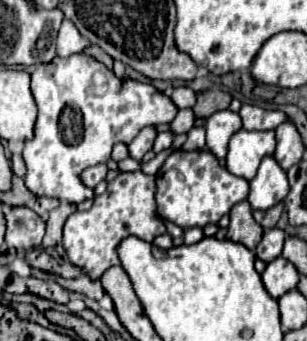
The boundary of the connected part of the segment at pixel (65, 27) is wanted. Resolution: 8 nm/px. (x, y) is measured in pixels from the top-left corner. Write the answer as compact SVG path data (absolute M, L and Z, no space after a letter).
M64 20L56 38L58 56L70 56L76 52L82 52L88 46L88 40L76 30L76 26L70 20Z

